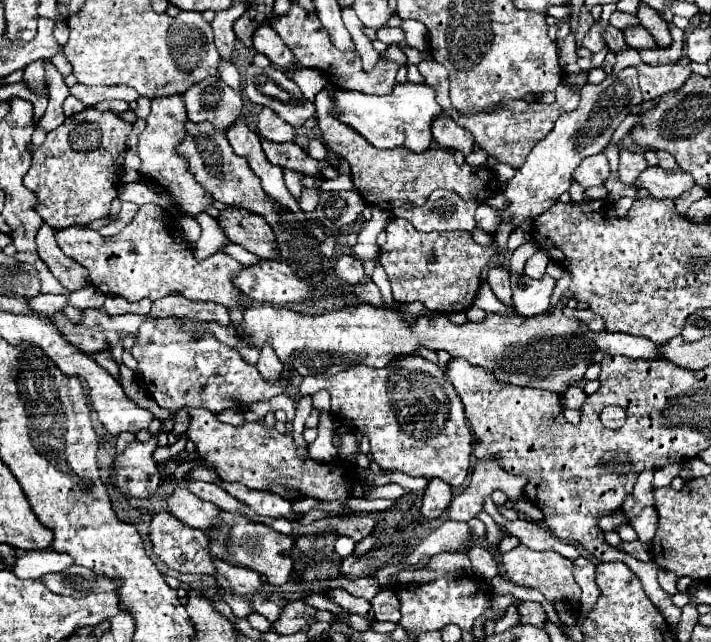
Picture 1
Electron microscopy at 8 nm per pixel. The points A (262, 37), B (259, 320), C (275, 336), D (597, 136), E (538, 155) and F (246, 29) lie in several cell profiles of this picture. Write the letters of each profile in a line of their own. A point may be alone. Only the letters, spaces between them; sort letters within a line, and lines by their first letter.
A
B C
D E
F

